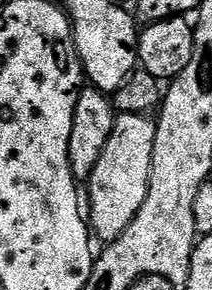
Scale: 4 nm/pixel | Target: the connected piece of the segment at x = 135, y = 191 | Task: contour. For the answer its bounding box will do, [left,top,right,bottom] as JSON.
[85,114,155,244]

